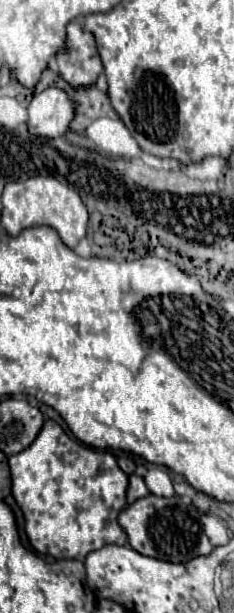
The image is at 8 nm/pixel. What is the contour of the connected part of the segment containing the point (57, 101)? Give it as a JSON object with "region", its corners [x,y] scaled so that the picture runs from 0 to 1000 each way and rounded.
{"region":[[[222,142],[222,145],[162,152],[137,162],[137,168],[120,175],[120,214],[137,220],[162,220],[162,223],[239,227],[291,214],[291,201],[308,197],[308,191],[316,191],[316,168],[291,162],[291,155],[265,145]]]}

